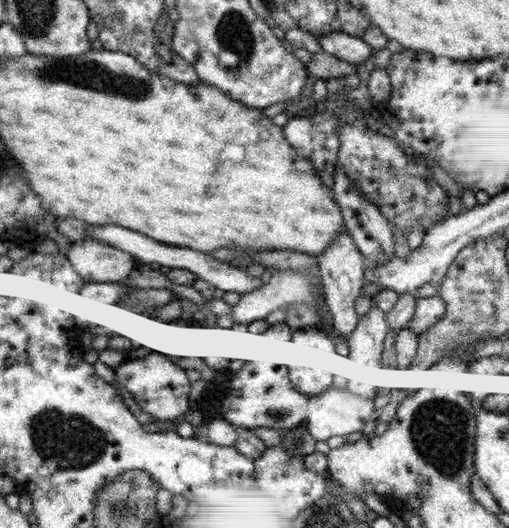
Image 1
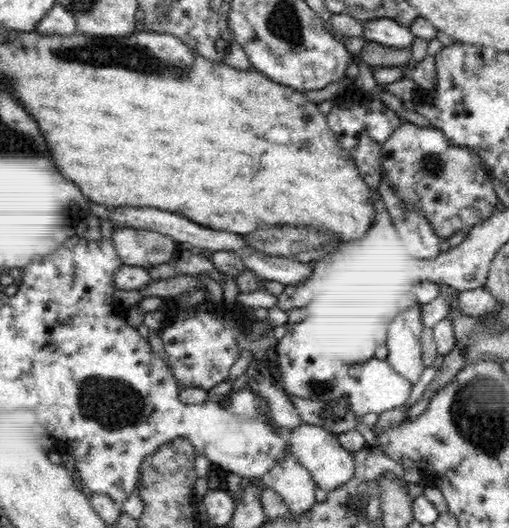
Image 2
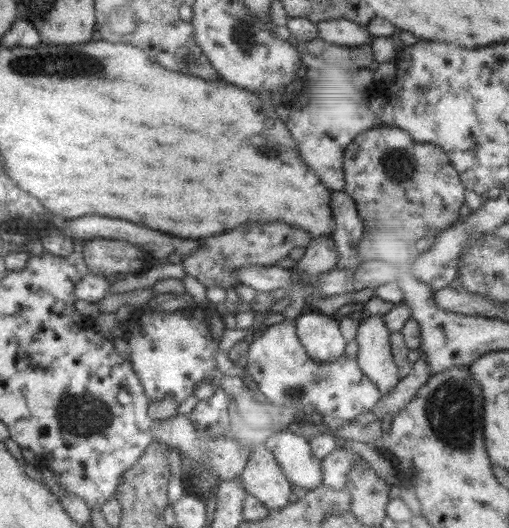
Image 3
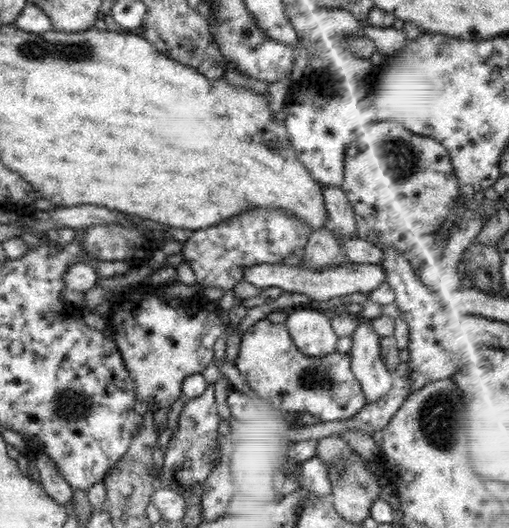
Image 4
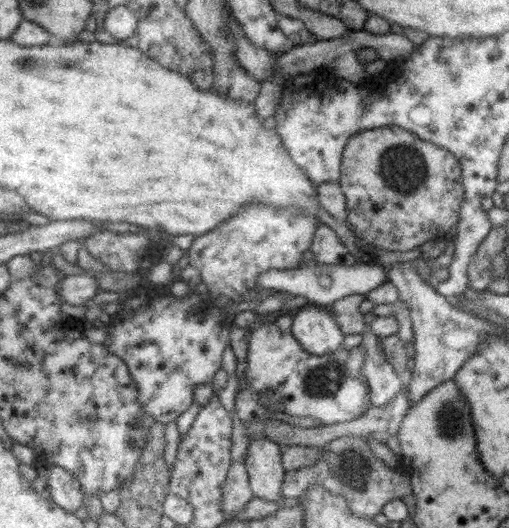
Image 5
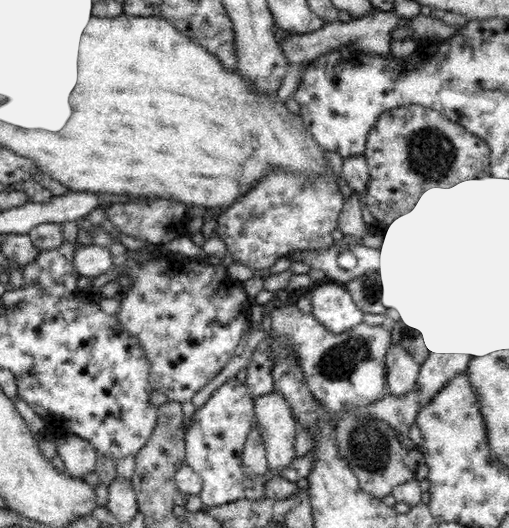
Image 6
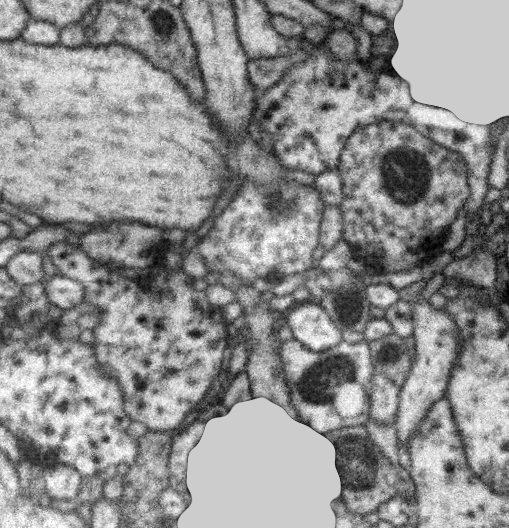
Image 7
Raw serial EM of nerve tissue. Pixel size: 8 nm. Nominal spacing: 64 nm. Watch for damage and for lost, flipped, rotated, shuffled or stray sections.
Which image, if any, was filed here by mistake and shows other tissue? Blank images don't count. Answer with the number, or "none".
none

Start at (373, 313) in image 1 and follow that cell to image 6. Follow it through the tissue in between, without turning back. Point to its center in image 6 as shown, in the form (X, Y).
(401, 378)

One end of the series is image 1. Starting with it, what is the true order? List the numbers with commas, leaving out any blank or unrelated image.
1, 2, 3, 4, 5, 6, 7

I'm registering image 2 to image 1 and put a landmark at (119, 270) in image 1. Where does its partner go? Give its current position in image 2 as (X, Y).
(160, 254)

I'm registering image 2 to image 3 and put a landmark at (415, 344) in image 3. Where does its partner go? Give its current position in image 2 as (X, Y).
(444, 344)

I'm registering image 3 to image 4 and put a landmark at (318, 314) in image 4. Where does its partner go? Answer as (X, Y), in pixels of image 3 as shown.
(324, 315)

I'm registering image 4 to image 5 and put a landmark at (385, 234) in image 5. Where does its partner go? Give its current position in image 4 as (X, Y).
(383, 236)

